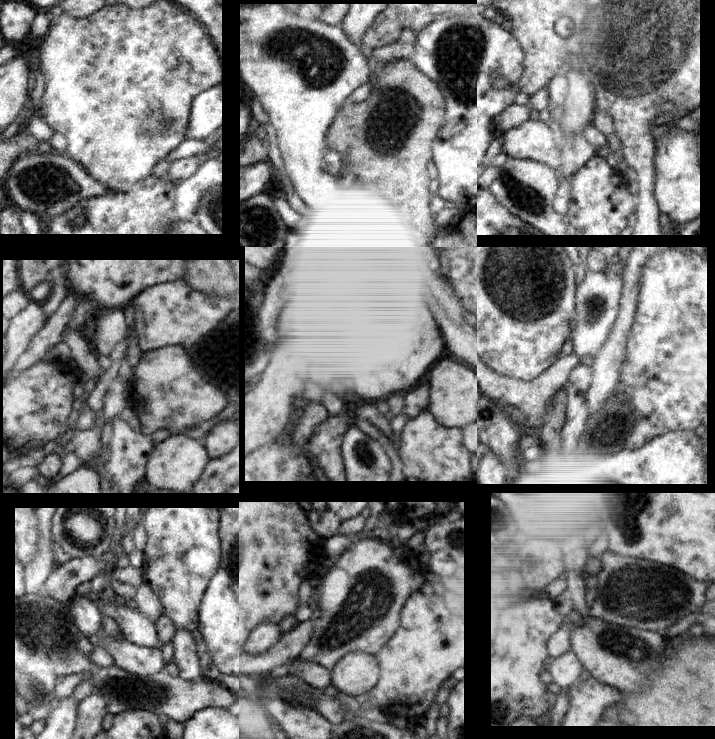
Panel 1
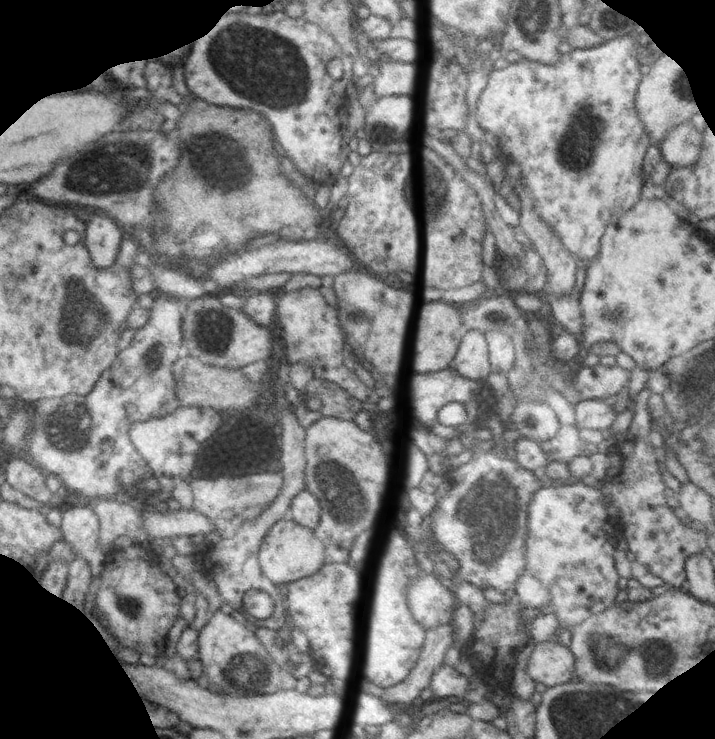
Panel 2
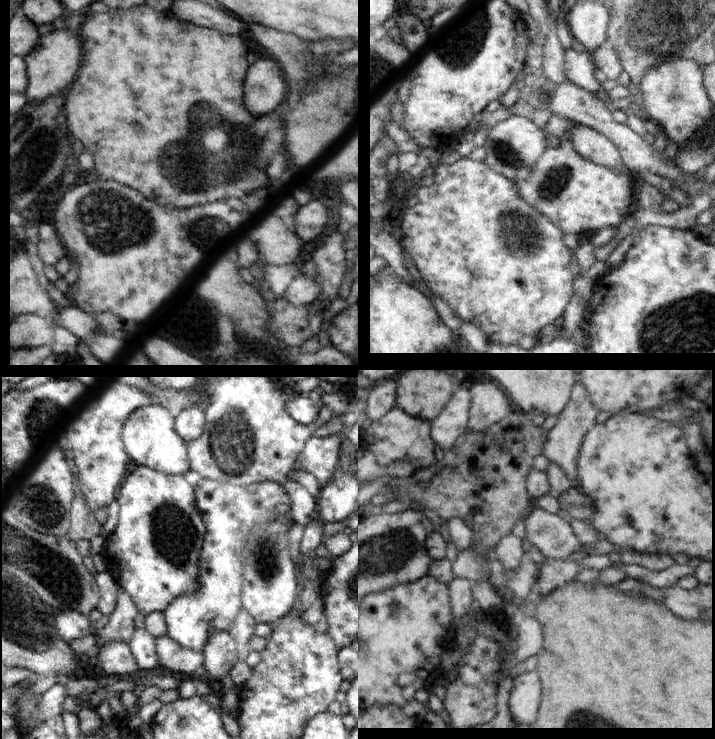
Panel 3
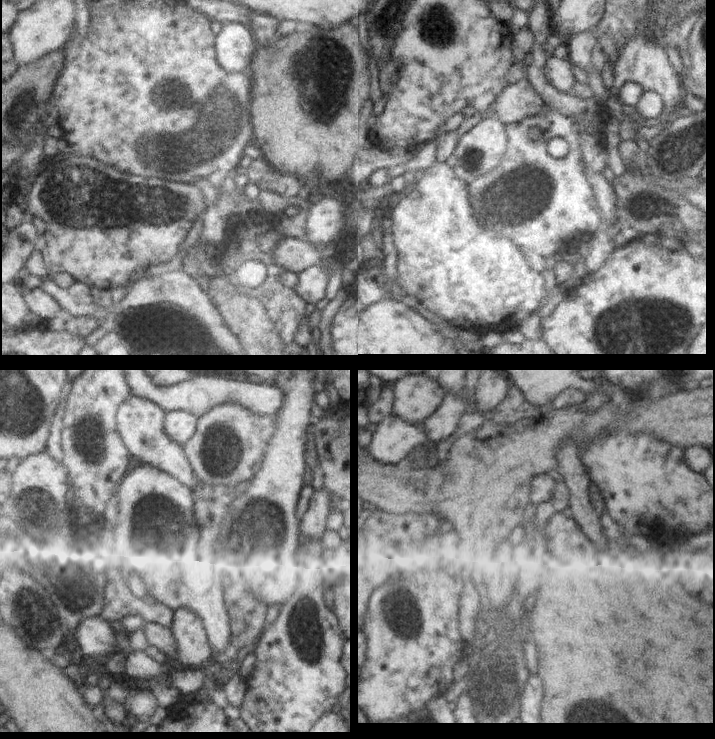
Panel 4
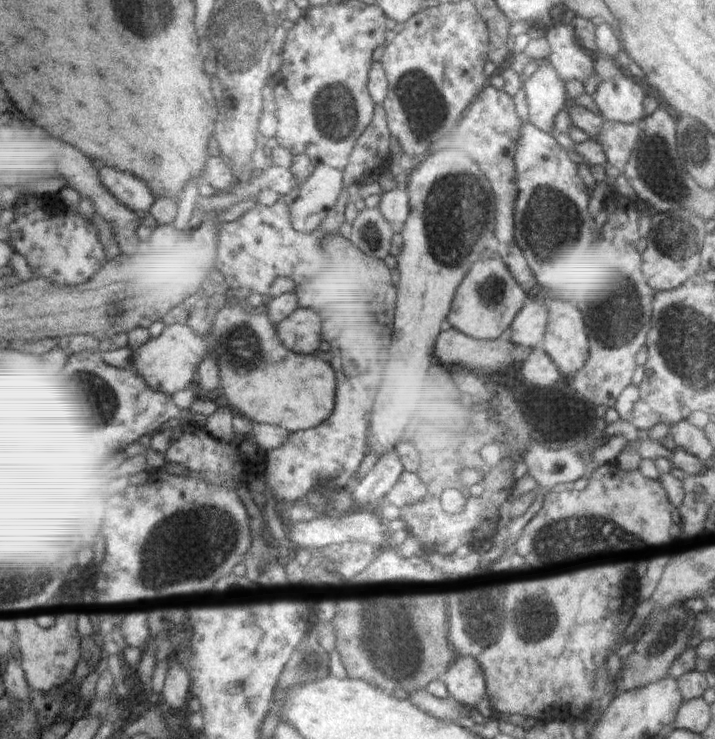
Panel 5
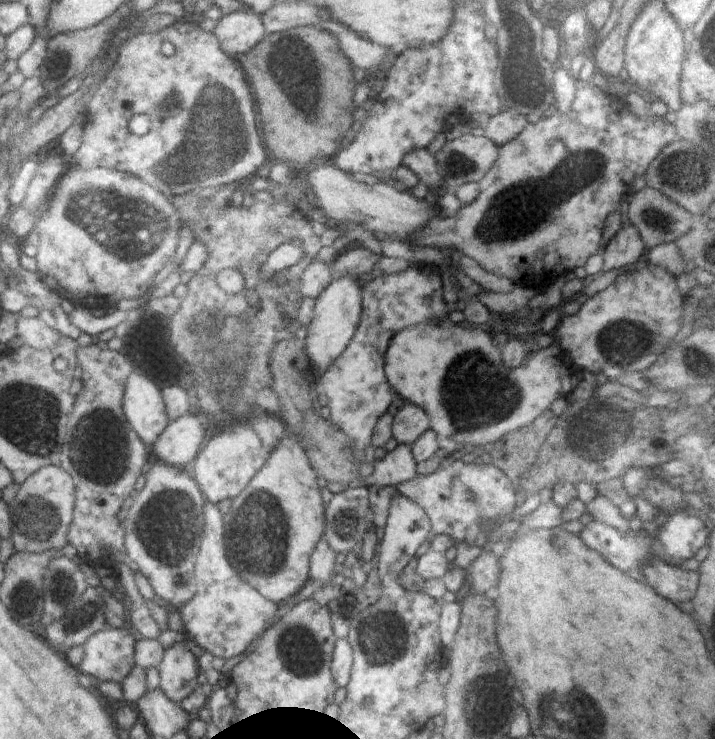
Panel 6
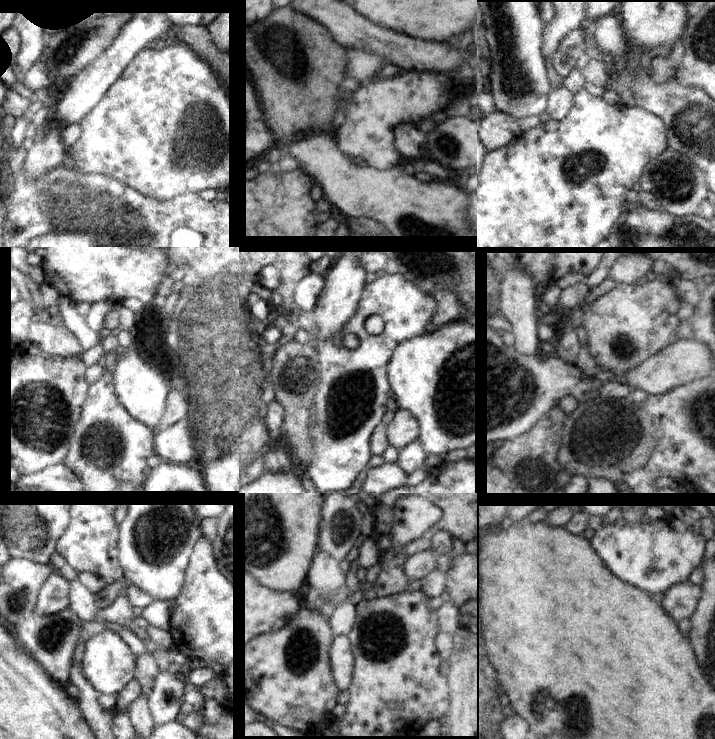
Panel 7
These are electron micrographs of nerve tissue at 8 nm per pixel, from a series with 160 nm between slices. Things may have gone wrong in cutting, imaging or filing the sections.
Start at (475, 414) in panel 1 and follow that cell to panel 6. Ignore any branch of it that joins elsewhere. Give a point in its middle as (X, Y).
(412, 422)

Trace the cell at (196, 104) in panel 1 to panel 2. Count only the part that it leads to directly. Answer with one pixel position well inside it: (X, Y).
(104, 236)

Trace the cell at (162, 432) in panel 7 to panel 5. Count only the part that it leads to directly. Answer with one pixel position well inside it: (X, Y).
(527, 326)

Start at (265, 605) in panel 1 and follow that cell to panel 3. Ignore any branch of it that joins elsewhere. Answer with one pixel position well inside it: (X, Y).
(229, 512)

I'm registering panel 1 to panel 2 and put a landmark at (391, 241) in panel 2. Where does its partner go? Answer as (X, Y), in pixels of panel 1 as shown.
(459, 266)

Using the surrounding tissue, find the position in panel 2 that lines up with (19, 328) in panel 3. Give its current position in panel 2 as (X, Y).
(52, 564)

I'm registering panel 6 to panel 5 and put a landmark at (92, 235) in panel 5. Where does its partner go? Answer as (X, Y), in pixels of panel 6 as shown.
(628, 505)

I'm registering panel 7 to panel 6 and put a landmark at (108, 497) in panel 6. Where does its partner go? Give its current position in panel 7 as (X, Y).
(102, 509)

